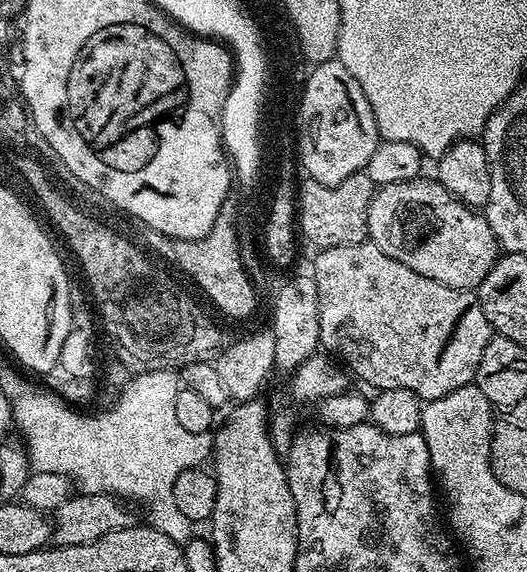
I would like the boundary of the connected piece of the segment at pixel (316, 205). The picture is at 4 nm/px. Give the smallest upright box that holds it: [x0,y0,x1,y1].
[299,172,375,250]

